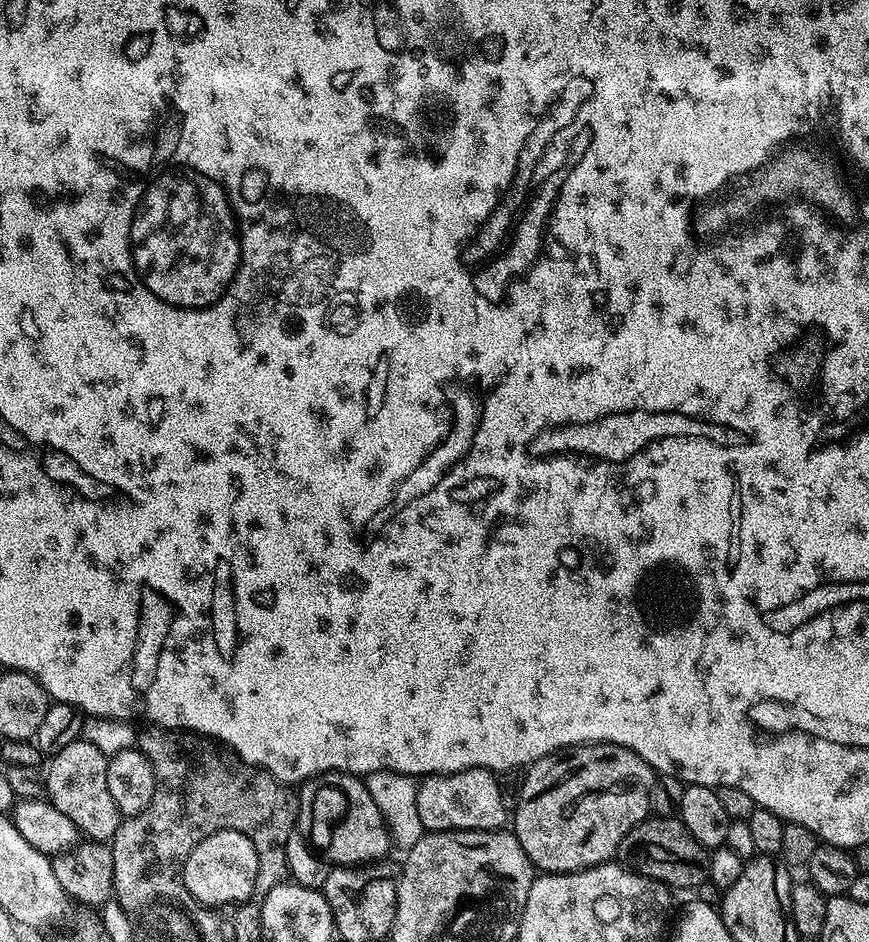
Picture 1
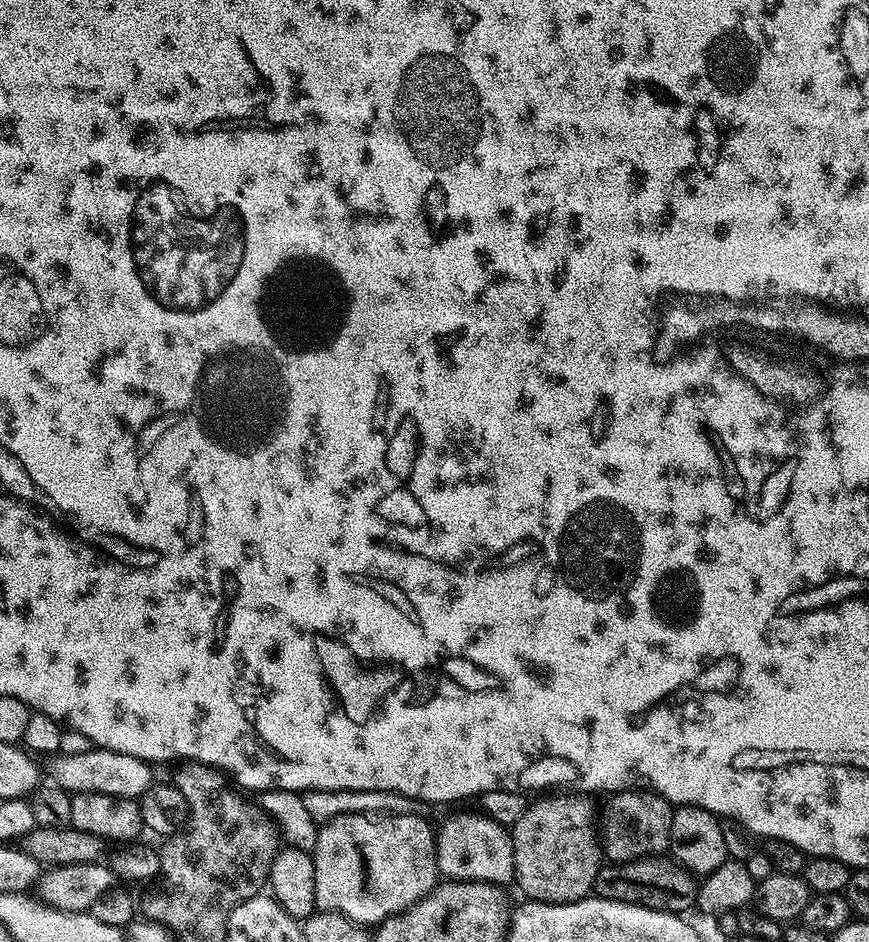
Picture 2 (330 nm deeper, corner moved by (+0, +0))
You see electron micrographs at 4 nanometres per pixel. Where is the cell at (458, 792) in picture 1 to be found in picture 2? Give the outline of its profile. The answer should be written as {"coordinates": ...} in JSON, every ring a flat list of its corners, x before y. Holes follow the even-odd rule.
{"coordinates":[[483,811,456,812,441,822,436,832,436,871,450,880,481,880,483,884,508,886,516,874,511,831]]}

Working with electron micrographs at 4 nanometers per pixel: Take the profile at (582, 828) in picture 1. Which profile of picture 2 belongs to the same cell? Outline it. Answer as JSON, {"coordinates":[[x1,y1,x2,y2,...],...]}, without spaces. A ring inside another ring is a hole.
{"coordinates":[[544,794,541,800,533,799,527,810,510,826,516,863,514,880,517,885,520,883,527,899,547,904,569,904,584,899,593,891,596,875,602,867,602,836,598,831,598,808,596,812,596,804,592,801,595,799,591,795,556,795,560,794]]}

